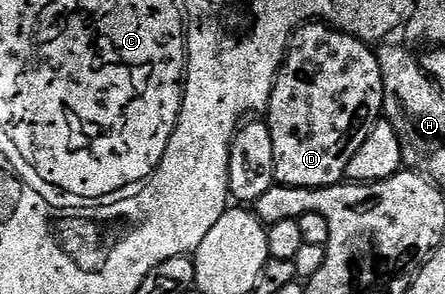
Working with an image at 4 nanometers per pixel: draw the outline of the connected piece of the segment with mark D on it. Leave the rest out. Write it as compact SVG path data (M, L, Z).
M327 23L301 25L284 56L266 110L266 124L274 143L276 184L295 189L325 189L341 184L350 159L370 139L370 131L382 120L383 111L384 84L373 46Z

